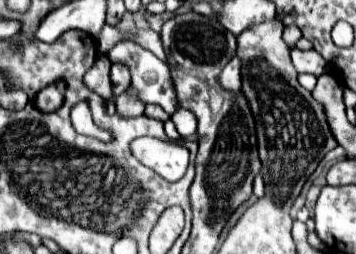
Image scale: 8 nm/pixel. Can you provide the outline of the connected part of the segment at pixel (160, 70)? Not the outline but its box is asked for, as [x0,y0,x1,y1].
[106,40,178,116]

